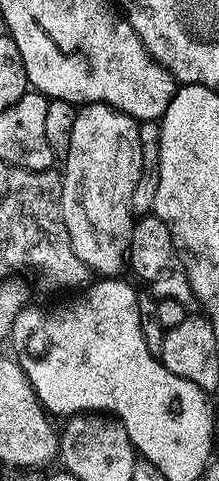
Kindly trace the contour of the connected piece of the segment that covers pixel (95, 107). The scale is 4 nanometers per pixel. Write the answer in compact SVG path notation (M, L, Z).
M84 104L76 111L73 135L69 137L69 154L61 164L63 193L59 201L75 253L77 258L81 258L87 264L92 273L101 272L100 275L105 278L122 273L119 271L125 268L125 261L129 256L133 227L131 199L143 173L139 126L140 121L117 110L112 104Z

